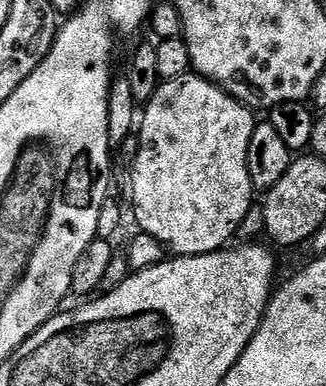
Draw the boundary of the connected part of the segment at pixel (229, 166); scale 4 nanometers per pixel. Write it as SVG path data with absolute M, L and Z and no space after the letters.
M191 72L163 82L156 96L145 103L136 130L139 152L132 158L130 198L134 201L137 229L156 236L174 256L191 258L223 249L255 205L256 191L248 172L248 144L252 144L255 125L255 111L207 78Z

